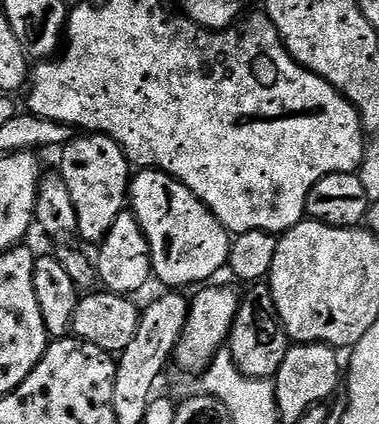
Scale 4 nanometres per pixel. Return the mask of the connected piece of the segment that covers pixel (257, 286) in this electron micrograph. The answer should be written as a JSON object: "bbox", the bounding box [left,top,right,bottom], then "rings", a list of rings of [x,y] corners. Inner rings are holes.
{"bbox":[226,282,290,380],"rings":[[[256,282],[247,293],[243,293],[240,309],[228,331],[226,350],[234,358],[238,370],[250,378],[272,380],[278,374],[278,366],[282,366],[282,358],[286,358],[290,341],[282,326],[282,318],[278,314],[278,306],[274,306],[274,294],[267,283]]]}

